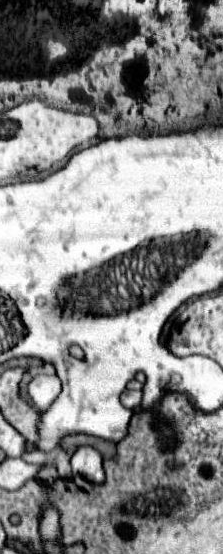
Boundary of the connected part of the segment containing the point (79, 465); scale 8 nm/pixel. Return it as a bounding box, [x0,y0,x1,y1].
[71,448,105,482]

